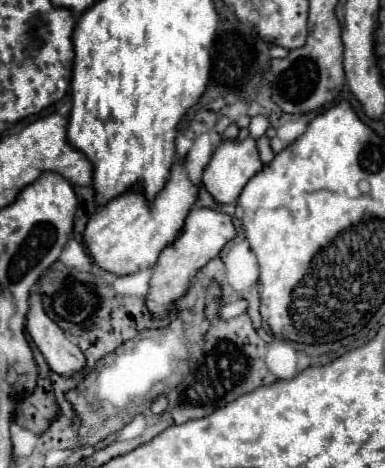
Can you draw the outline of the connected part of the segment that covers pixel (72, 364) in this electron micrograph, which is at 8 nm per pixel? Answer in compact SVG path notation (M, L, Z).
M40 293L30 295L30 311L26 315L26 331L44 355L54 373L74 375L86 365L78 345L64 335L64 331L48 317Z

